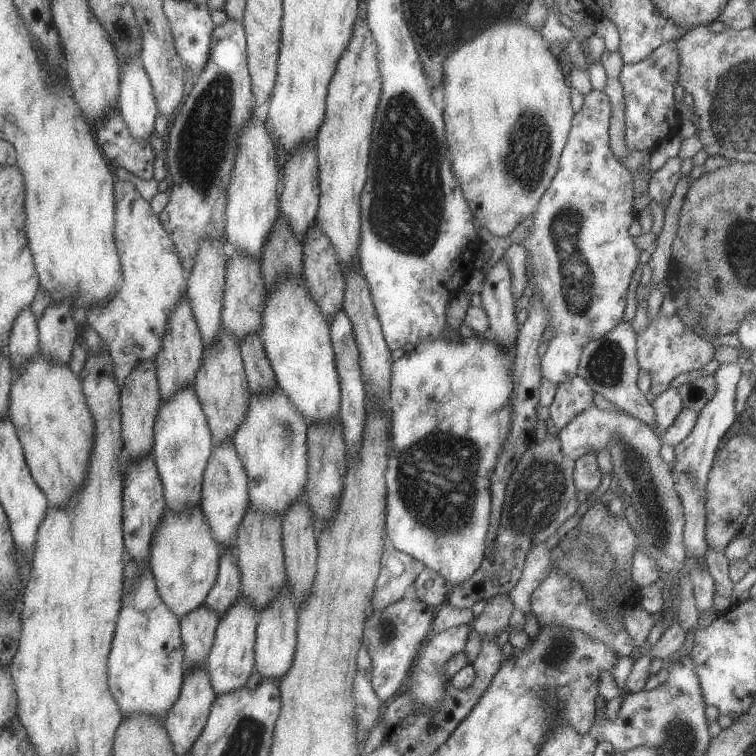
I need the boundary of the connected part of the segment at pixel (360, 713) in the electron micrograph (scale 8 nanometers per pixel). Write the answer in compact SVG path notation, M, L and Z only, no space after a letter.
M356 670L353 674L351 699L354 703L352 718L359 742L362 744L372 727L379 720L384 707L384 703L377 699L370 684L369 671L359 672L359 670Z

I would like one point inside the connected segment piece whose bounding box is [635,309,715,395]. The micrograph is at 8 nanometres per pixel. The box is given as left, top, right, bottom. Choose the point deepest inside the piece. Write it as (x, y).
(667, 347)

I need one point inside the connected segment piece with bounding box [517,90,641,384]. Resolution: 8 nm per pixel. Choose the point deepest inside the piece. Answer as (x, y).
(582, 258)

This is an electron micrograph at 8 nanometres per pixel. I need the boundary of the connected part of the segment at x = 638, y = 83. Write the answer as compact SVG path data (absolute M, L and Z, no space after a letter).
M674 41L661 44L637 63L622 65L618 82L626 107L624 134L629 151L649 151L677 131L681 121L674 98L674 85L677 81L678 57Z

